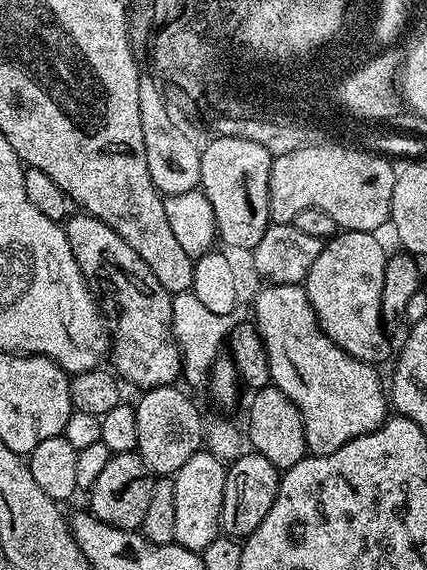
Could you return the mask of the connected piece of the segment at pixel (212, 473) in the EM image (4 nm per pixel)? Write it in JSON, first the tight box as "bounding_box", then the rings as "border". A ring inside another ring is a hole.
{"bounding_box":[172,449,227,552],"border":[[[200,449],[172,476],[176,493],[176,537],[174,542],[189,551],[202,552],[217,539],[222,526],[224,481],[227,464],[211,451]]]}

